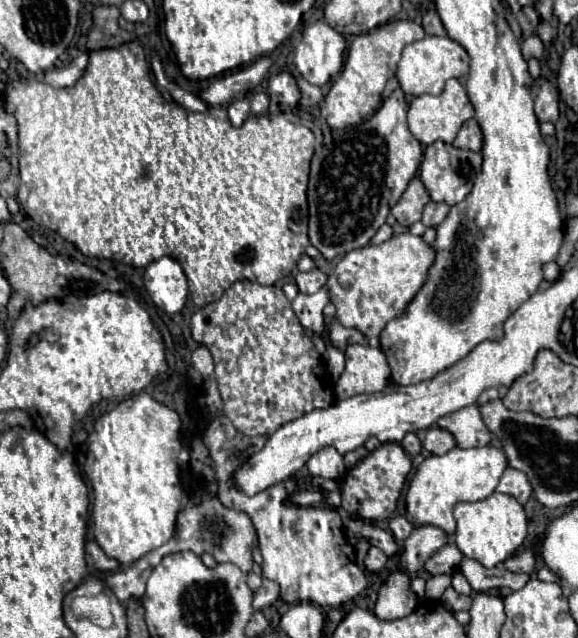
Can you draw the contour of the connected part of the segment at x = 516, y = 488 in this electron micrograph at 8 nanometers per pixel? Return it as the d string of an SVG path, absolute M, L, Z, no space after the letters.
M506 468L502 478L500 478L500 484L498 484L496 492L514 496L524 506L528 502L530 494L532 494L532 486L530 486L530 480L524 472L518 472L514 468Z

